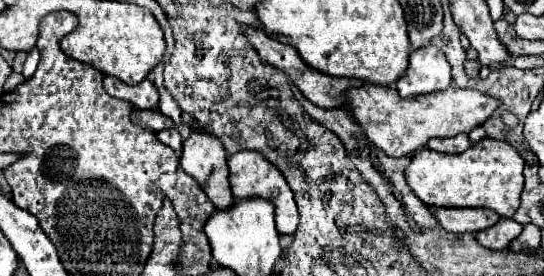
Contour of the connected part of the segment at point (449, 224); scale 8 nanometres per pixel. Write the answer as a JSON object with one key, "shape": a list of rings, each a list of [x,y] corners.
{"shape":[[[445,208],[445,210],[433,210],[435,218],[441,222],[441,226],[447,232],[479,232],[485,228],[495,226],[501,216],[489,208]]]}

